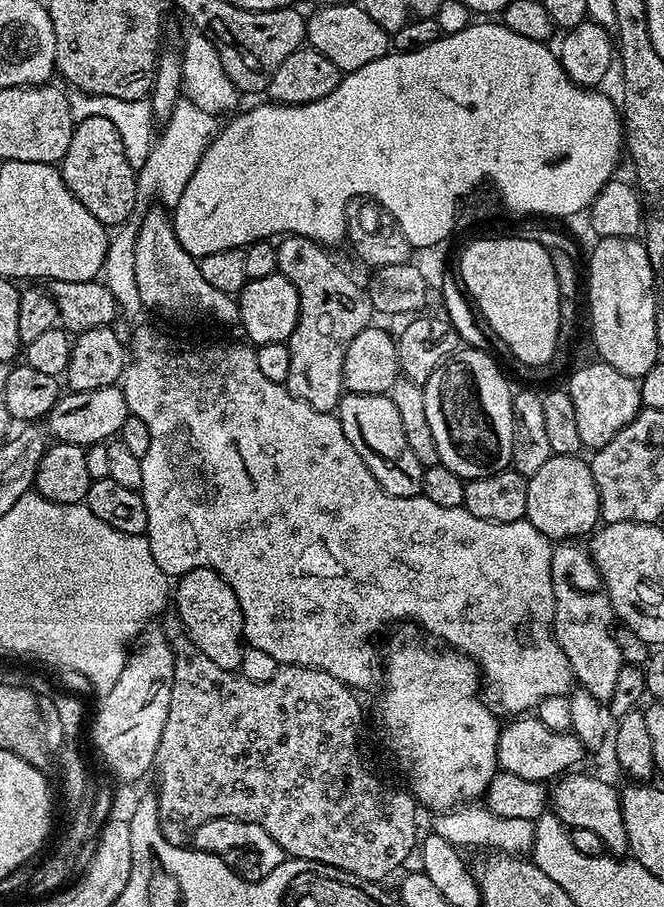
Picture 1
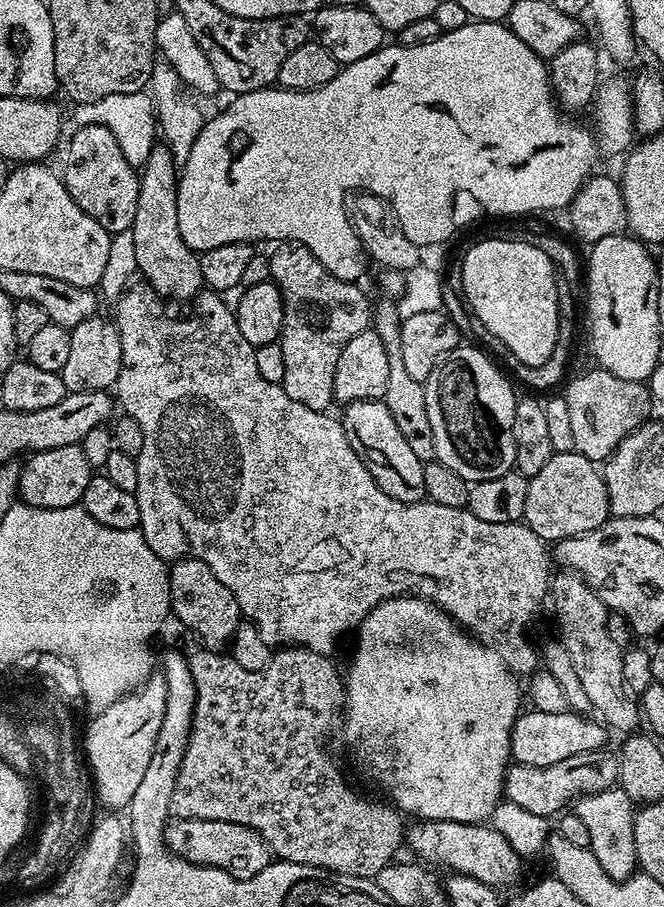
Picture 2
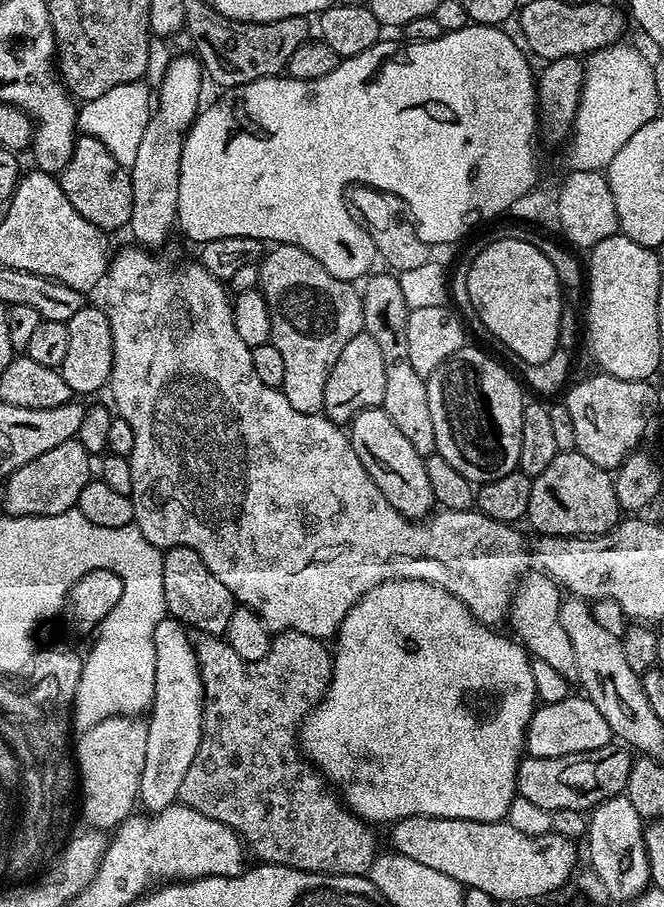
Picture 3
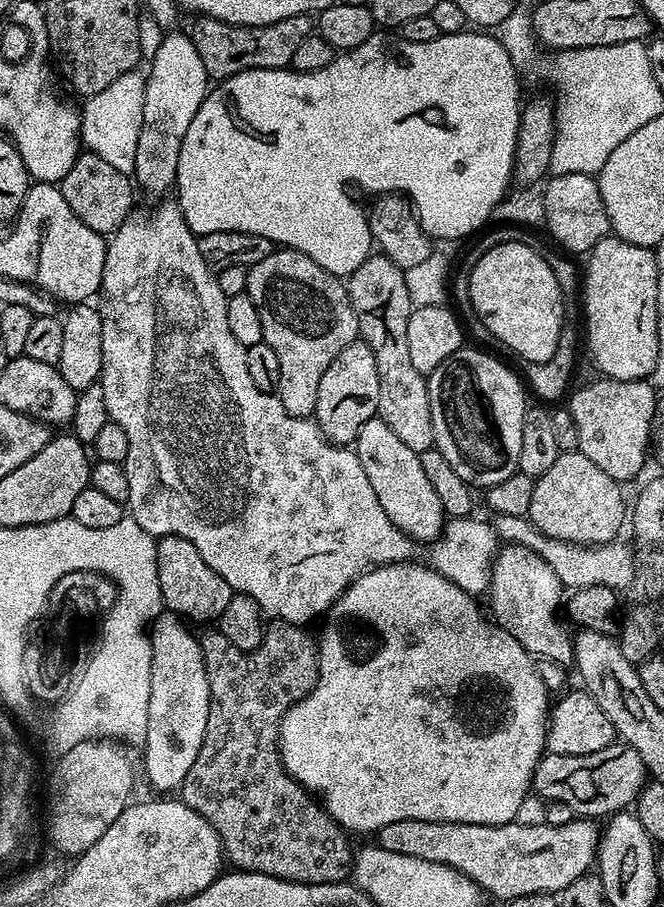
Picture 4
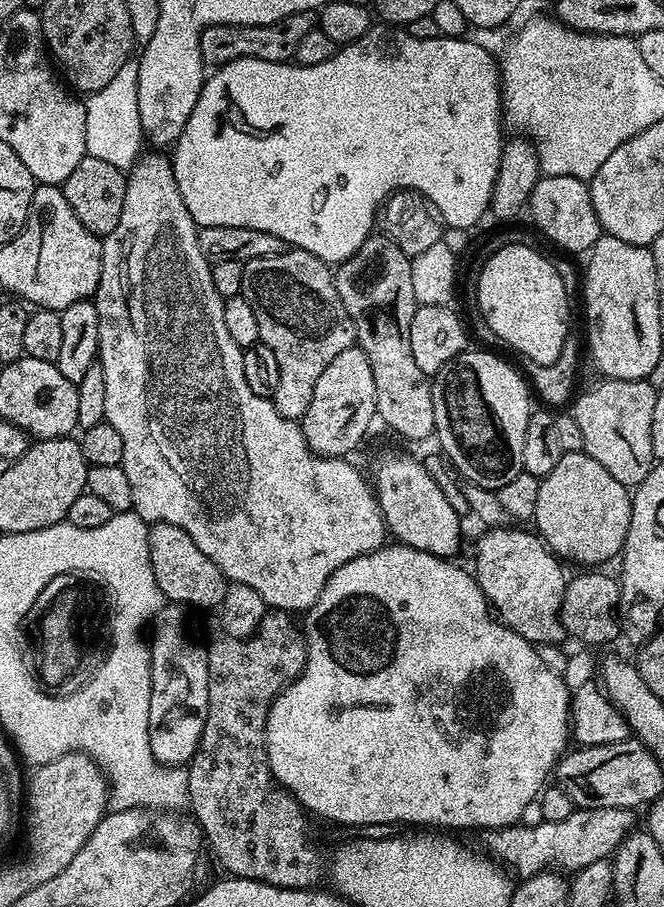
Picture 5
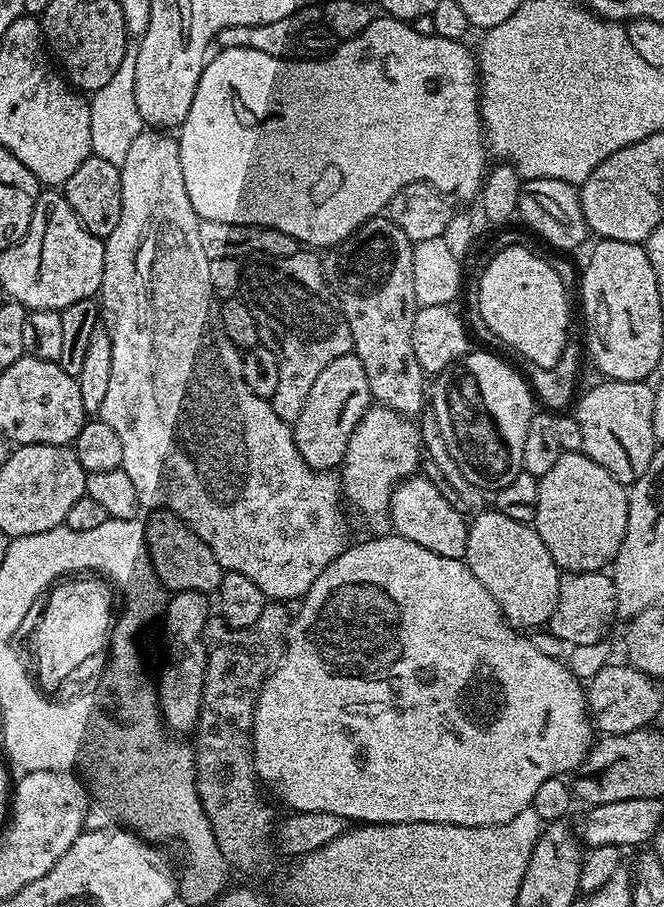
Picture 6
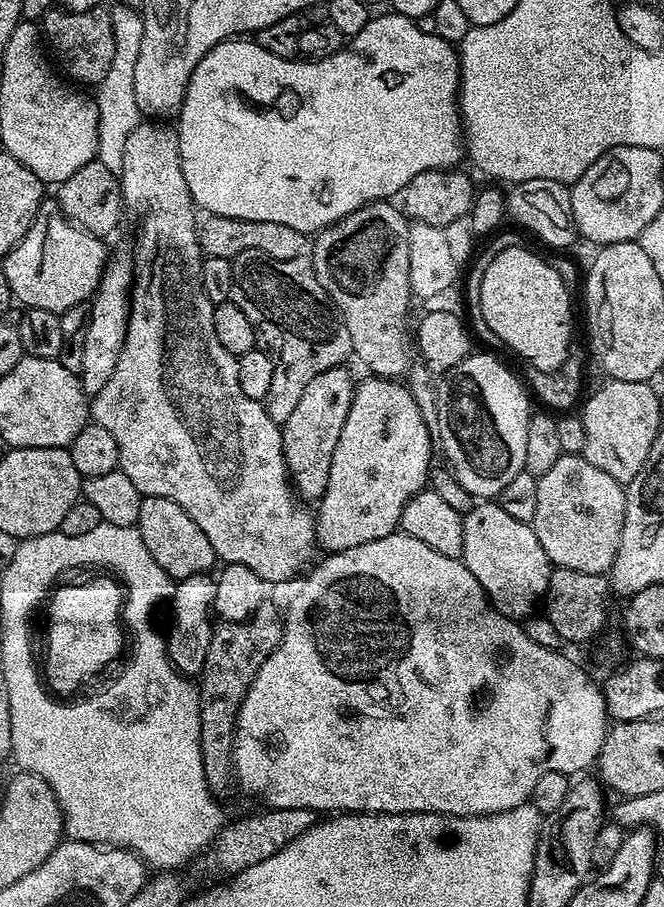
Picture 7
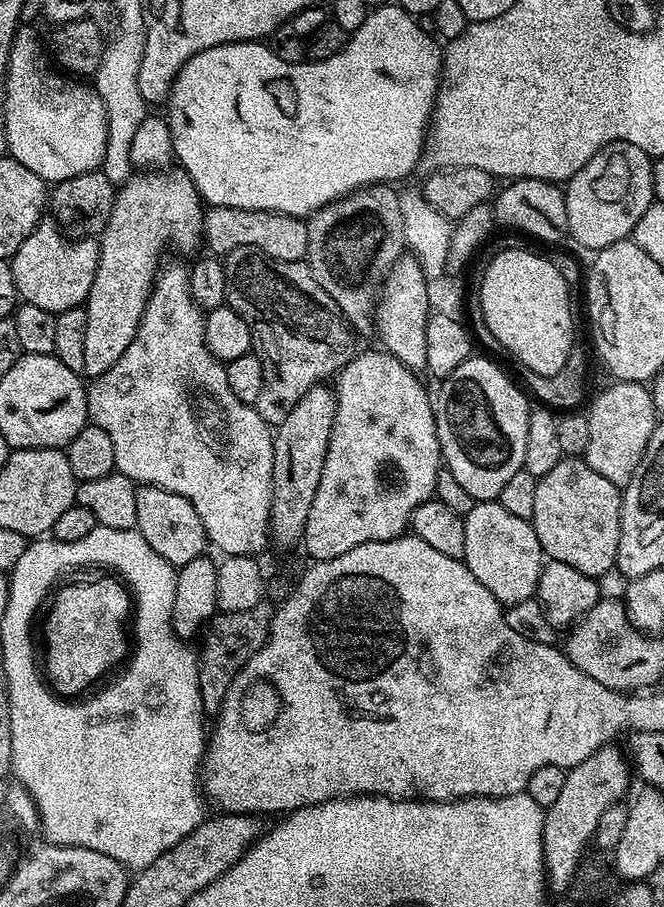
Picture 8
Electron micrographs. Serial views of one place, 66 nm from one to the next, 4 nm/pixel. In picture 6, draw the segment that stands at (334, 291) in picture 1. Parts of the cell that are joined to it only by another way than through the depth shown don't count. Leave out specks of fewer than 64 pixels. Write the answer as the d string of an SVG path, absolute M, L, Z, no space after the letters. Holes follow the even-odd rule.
M297 250L289 256L266 256L253 260L256 260L253 264L243 265L238 295L246 302L250 314L254 314L260 343L271 350L274 358L278 358L278 387L274 389L270 401L274 414L294 422L298 414L302 414L302 406L306 406L306 397L310 394L310 386L314 386L314 378L318 378L318 374L322 374L334 358L342 358L352 352L350 326L326 282L324 265L315 251Z

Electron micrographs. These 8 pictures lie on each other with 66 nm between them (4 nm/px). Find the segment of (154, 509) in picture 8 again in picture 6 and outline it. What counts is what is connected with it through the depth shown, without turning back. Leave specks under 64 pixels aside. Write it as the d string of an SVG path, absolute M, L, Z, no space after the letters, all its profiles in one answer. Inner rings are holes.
M156 510L152 517L144 520L144 537L148 547L148 557L157 578L169 593L202 592L212 594L219 589L225 571L221 568L218 558L214 558L214 550L186 526L182 518L173 512Z

